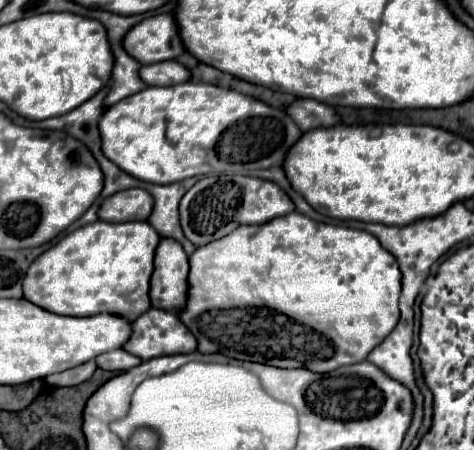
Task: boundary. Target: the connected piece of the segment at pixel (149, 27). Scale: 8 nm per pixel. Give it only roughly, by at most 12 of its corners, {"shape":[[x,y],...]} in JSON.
{"shape":[[158,14],[124,38],[140,64],[186,52],[176,16]]}

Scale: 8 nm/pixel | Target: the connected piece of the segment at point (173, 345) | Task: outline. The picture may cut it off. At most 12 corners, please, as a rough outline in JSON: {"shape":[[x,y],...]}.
{"shape":[[150,308],[124,350],[140,360],[196,352],[178,314]]}

